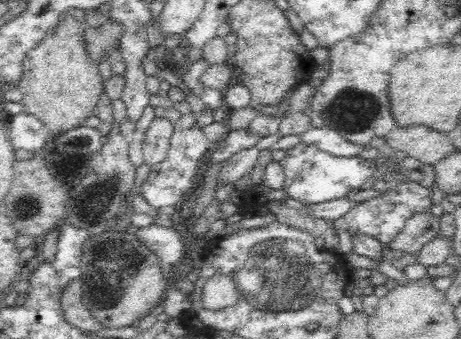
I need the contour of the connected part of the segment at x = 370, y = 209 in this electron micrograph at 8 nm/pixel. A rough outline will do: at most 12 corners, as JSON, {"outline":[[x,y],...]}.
{"outline":[[408,179],[334,222],[339,254],[356,234],[390,244],[432,190]]}

